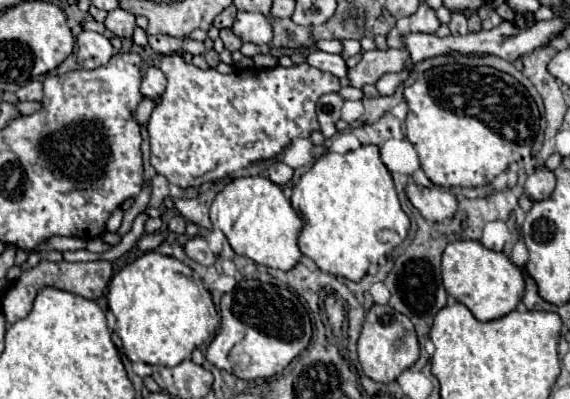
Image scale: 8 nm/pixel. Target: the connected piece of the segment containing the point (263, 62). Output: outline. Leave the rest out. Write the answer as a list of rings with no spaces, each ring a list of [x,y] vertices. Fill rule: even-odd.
[[[259,54],[252,59],[255,67],[259,70],[273,68],[278,65],[278,59],[270,55]]]

